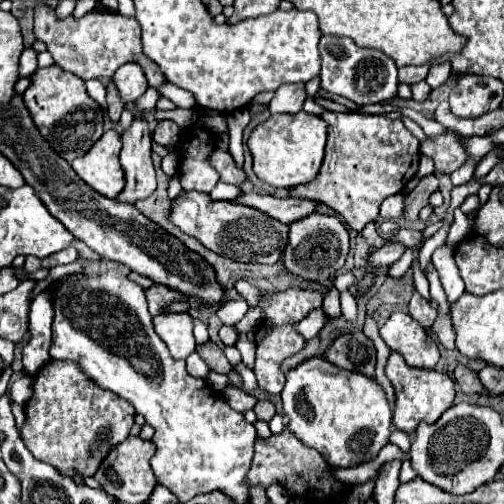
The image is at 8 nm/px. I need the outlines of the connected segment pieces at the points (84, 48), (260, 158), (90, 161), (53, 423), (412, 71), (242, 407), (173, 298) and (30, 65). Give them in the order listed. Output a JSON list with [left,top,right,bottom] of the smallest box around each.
[[35,2,165,86],[249,110,327,188],[71,130,125,198],[21,360,135,484],[399,64,431,84],[223,386,257,412],[145,284,187,316],[21,46,37,76]]

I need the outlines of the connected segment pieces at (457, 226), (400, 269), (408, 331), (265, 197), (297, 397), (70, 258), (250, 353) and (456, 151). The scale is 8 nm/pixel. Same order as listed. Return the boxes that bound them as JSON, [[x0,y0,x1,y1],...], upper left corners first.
[[447,208,471,248],[387,248,411,278],[379,312,439,368],[233,192,317,224],[281,358,391,468],[45,246,77,268],[235,334,255,368],[421,130,467,174]]

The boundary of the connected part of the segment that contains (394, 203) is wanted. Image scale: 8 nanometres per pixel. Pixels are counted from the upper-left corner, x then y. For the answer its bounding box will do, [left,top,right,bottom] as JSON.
[381,192,407,220]

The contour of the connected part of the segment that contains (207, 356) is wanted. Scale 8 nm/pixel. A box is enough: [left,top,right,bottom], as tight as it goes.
[197,342,233,374]

